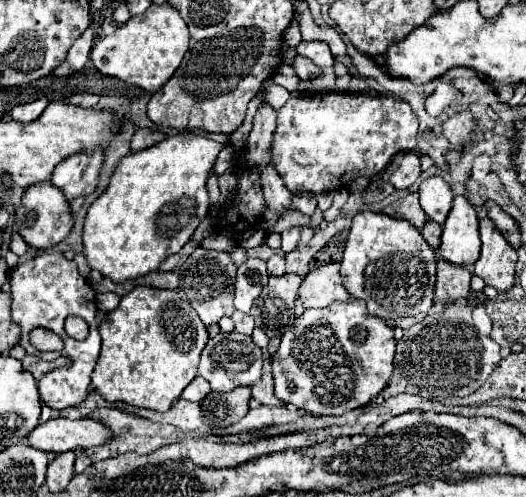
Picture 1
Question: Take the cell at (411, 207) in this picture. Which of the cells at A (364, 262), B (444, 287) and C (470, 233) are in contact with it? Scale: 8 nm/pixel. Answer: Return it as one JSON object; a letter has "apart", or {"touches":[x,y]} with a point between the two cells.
{"A":{"touches":[401,219]},"B":"apart","C":"apart"}

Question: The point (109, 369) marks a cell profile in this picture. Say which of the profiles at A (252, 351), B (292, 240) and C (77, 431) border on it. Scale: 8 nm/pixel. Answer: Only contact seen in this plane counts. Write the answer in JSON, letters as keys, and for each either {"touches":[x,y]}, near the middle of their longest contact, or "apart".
{"A":{"touches":[200,356]},"B":"apart","C":"apart"}

